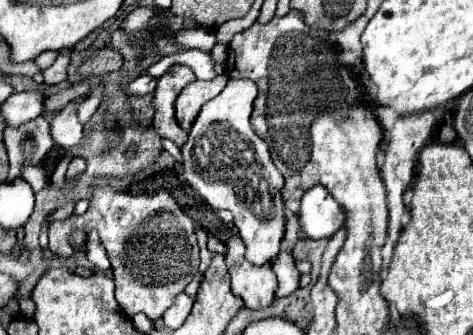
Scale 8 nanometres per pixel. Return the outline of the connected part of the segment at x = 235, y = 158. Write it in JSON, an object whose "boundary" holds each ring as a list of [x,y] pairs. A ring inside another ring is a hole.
{"boundary":[[[244,78],[228,80],[226,88],[202,106],[188,132],[188,142],[180,148],[180,154],[184,180],[212,208],[224,208],[234,214],[234,226],[246,242],[246,258],[260,266],[278,254],[286,218],[284,204],[280,200],[284,178],[270,158],[268,144],[250,126],[256,94],[258,88],[254,82]]]}

